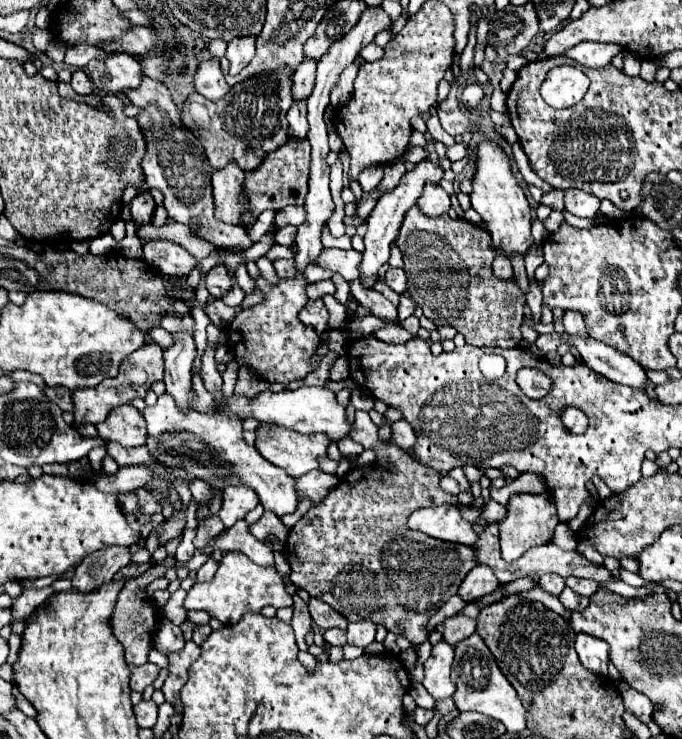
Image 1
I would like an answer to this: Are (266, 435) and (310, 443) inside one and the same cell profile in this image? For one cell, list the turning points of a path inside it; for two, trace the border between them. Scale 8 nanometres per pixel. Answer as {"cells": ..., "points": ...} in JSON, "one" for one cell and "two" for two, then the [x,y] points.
{"cells":"one","points":[[302,449]]}

